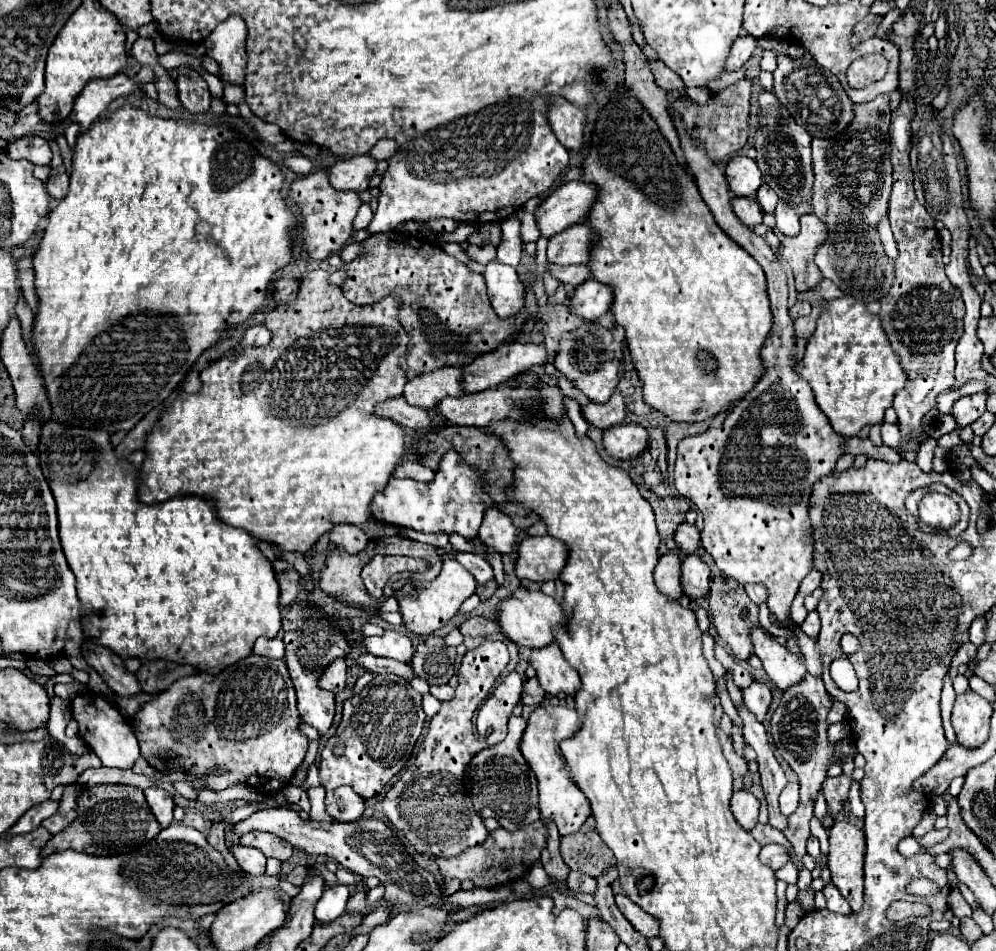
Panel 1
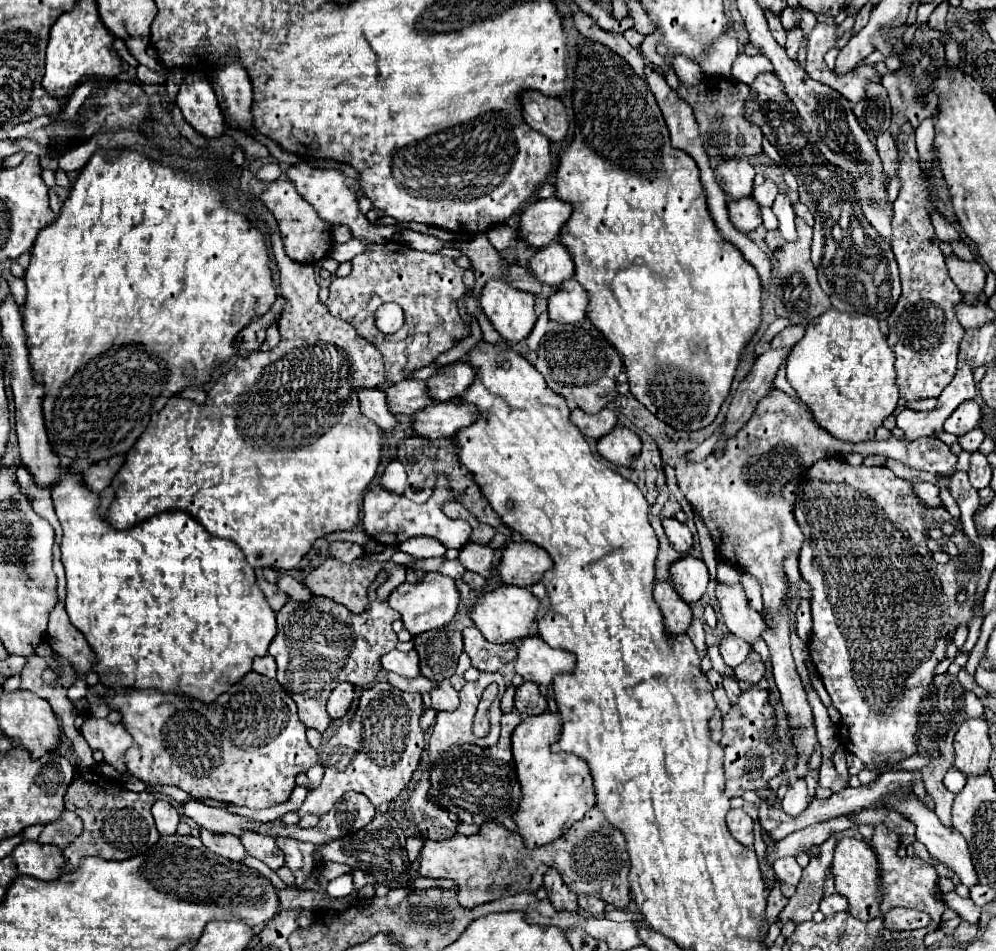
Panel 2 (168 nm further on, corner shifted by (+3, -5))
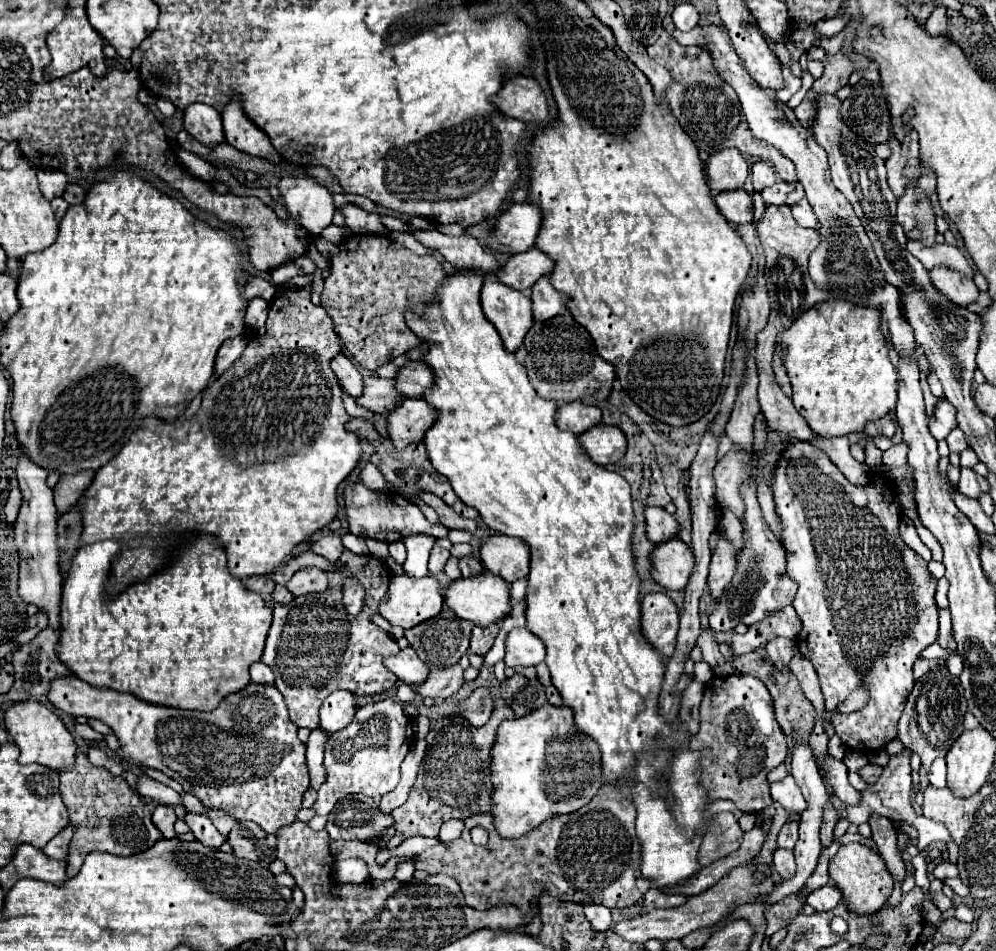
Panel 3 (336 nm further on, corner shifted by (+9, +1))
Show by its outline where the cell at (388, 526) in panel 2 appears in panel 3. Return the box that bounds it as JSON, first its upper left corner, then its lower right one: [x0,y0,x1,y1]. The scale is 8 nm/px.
[343,483,449,543]

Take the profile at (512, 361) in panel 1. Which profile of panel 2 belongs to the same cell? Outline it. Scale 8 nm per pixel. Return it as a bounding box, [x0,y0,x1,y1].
[427,361,475,401]

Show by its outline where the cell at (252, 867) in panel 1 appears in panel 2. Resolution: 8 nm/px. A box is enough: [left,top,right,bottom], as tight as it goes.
[201,829,249,861]

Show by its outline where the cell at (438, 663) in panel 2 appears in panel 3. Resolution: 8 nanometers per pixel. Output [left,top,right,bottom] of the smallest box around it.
[405,609,471,665]

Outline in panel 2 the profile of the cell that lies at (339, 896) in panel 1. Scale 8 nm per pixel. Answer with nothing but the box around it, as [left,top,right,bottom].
[327,873,353,897]

